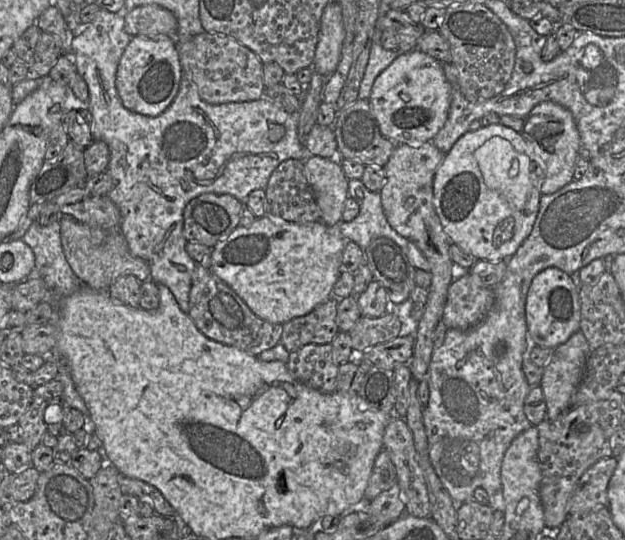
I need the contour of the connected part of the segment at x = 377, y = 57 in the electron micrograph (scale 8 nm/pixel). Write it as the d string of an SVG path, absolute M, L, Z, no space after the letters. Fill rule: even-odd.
M375 27L372 44L370 47L369 59L366 65L364 76L360 83L359 99L368 100L371 94L372 85L376 77L387 68L392 61L402 52L399 48L396 50L386 50L381 45L382 30Z

